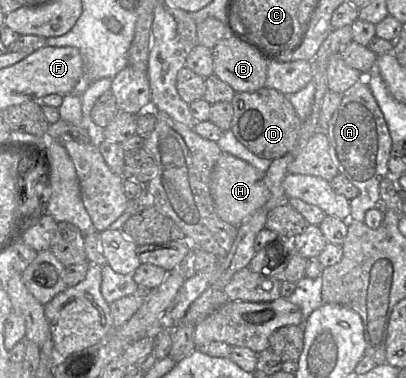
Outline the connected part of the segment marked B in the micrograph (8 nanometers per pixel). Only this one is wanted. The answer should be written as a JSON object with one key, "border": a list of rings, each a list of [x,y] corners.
{"border":[[[231,36],[212,48],[214,75],[236,93],[265,88],[269,62],[244,42]]]}

